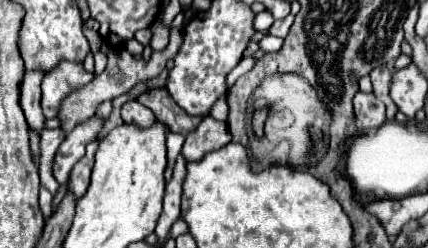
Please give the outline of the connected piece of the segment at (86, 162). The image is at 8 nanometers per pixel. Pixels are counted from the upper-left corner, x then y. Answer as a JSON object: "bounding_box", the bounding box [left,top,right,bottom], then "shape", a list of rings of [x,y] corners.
{"bounding_box":[68,141,98,199],"shape":[[[92,141],[86,147],[86,155],[74,165],[74,169],[70,171],[68,177],[68,191],[74,195],[74,199],[80,199],[90,183],[90,173],[92,173],[92,165],[94,165],[94,153],[98,149],[98,141]]]}

